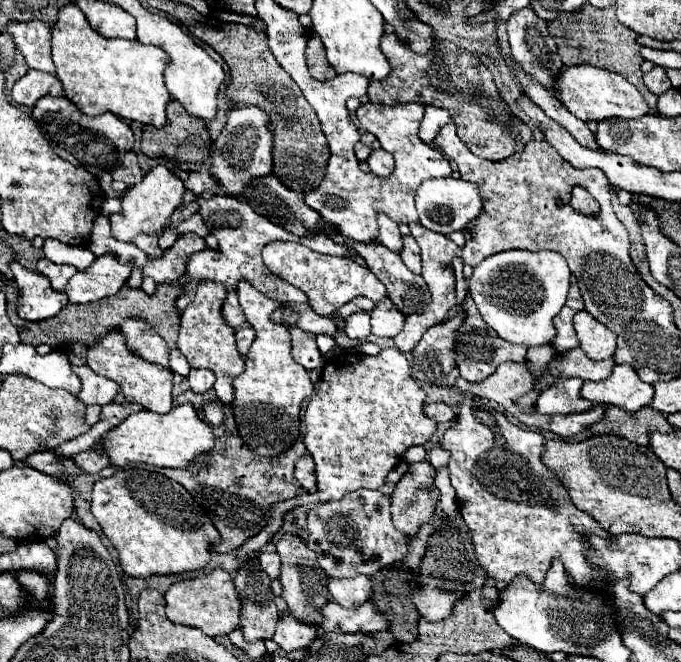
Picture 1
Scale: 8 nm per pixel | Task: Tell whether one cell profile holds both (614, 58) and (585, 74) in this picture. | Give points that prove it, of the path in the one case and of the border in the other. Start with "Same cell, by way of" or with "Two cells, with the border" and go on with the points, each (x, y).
Two cells, with the border (565, 68), (576, 65), (593, 65), (622, 75), (624, 79), (627, 79), (638, 88), (638, 91), (640, 91), (648, 103), (650, 111)

